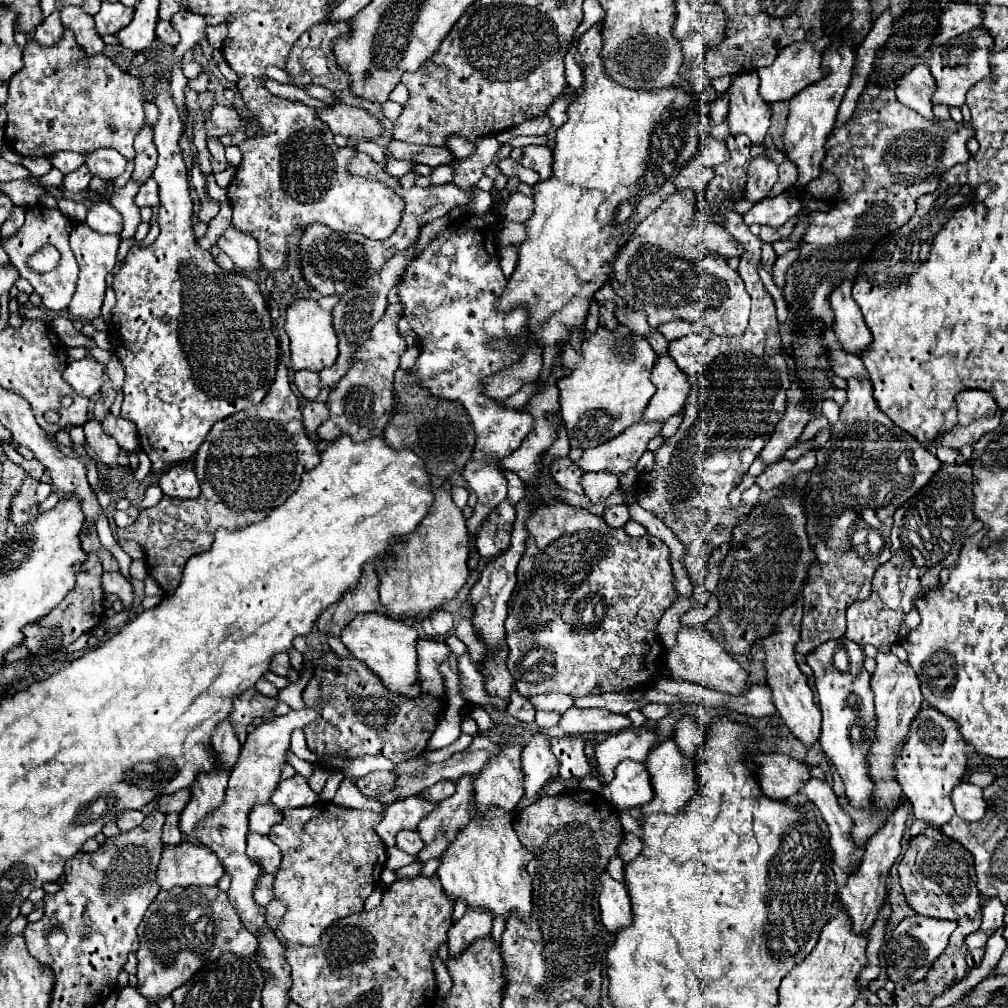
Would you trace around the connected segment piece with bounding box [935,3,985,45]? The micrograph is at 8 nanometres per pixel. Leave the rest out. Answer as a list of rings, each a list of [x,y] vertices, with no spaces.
[[[951,3],[941,15],[941,33],[937,35],[937,45],[947,43],[947,39],[967,33],[983,23],[983,9],[977,3]]]

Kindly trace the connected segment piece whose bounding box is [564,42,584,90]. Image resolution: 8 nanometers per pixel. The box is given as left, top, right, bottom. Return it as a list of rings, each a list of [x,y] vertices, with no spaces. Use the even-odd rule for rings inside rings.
[[[578,42],[573,43],[564,59],[566,81],[574,90],[580,89],[584,81],[583,72],[574,59],[577,46]]]

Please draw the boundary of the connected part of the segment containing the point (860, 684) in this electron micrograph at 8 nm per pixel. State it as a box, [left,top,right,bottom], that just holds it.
[807,637,877,815]

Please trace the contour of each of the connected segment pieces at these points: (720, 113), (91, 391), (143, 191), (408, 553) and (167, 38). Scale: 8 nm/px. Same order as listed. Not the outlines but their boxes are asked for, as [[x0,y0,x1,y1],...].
[[709,93,729,123],[63,359,105,397],[135,179,159,207],[381,487,469,621],[157,21,179,47]]

